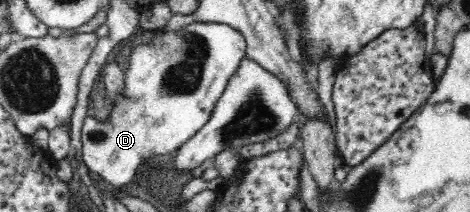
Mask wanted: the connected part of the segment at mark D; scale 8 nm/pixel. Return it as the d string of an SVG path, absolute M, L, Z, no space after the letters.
M192 22L178 31L160 28L155 32L148 32L146 40L130 53L128 68L124 71L125 97L112 99L114 105L110 111L110 119L100 121L86 115L81 129L82 163L91 173L101 175L113 187L124 188L133 180L145 157L167 154L178 149L208 121L228 78L246 56L246 47L244 34L227 23Z

